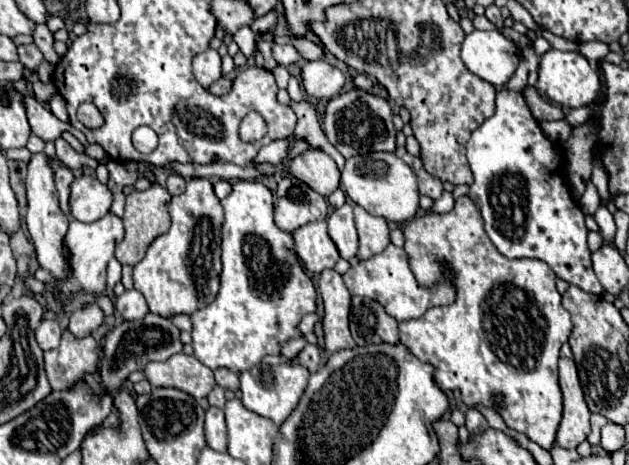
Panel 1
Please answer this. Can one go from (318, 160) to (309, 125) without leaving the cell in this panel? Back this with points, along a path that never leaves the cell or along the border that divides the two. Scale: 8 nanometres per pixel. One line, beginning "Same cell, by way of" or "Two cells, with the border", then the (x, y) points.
Two cells, with the border (312, 147), (320, 148), (330, 155), (341, 172)

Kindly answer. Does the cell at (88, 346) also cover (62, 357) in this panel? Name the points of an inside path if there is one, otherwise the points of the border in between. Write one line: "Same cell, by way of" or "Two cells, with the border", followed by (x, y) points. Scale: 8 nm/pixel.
Same cell, by way of (66, 352)

